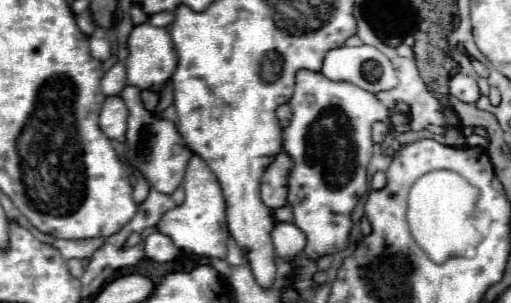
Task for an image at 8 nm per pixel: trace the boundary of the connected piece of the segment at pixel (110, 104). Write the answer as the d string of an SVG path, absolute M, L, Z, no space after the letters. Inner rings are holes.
M107 97L99 115L101 131L115 141L125 141L127 131L127 105L121 97Z

